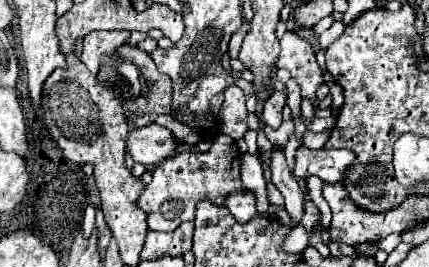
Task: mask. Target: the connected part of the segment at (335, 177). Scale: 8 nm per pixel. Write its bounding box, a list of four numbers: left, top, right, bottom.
[295,147,355,183]

